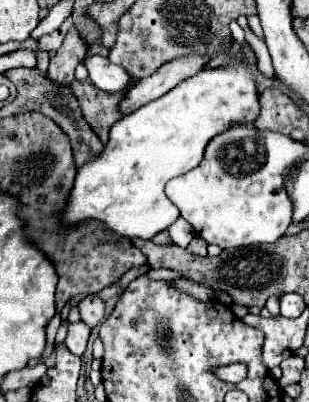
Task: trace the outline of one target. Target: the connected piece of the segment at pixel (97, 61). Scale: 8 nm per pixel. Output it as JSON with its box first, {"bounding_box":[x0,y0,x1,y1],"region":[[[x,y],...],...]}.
{"bounding_box":[85,55,131,93],"region":[[[93,55],[93,57],[85,57],[85,67],[89,71],[89,79],[103,91],[107,93],[123,93],[129,83],[131,83],[131,75],[119,67],[119,65],[111,65],[109,59]]]}

